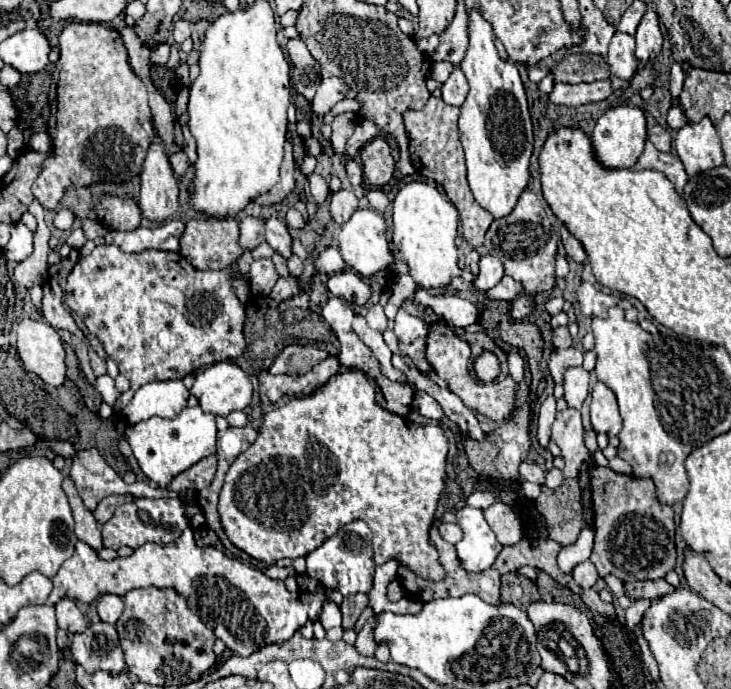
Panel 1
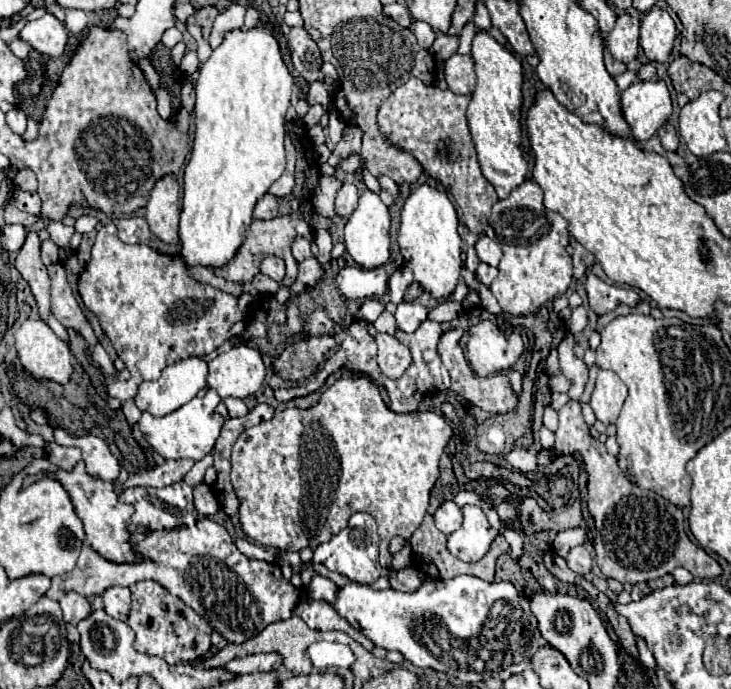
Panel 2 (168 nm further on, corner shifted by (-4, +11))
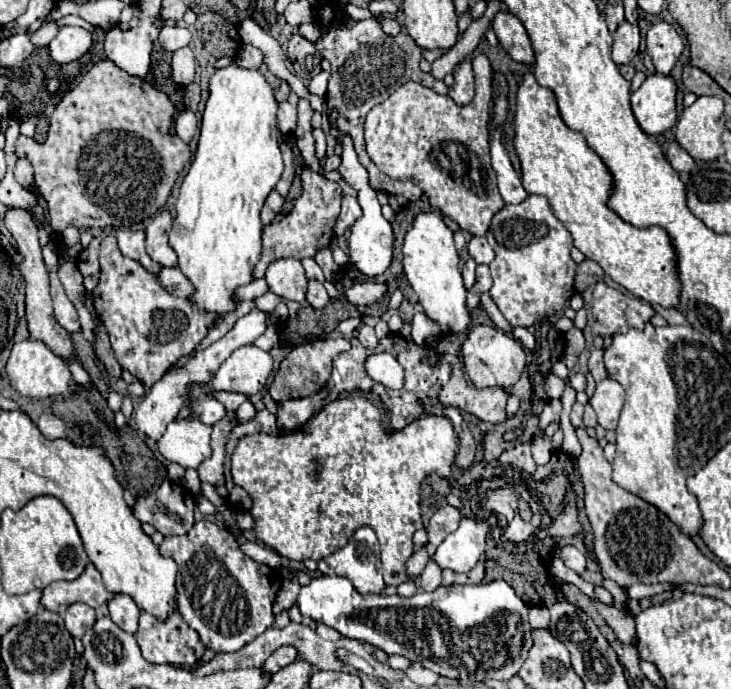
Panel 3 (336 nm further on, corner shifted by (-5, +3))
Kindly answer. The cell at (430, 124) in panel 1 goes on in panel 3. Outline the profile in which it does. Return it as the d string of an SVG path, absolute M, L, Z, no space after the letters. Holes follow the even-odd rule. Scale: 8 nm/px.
M485 54L475 56L473 66L477 66L477 94L471 104L457 106L449 96L439 96L417 82L407 82L399 86L383 104L369 110L365 118L365 142L369 158L381 172L393 180L413 180L429 198L429 204L443 216L455 220L459 228L471 236L485 236L491 218L505 206L505 202L499 194L497 176L489 158L489 116L493 98L491 66Z

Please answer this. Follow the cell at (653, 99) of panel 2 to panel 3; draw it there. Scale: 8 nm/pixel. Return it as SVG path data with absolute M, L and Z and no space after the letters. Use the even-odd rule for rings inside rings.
M665 74L647 76L641 88L633 92L631 96L633 114L639 126L647 134L657 136L675 126L677 122L675 96L677 96L677 84L673 76Z

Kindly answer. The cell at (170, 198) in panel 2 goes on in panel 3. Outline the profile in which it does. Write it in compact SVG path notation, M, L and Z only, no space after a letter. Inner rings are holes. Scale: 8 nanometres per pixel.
M163 210L153 218L153 222L145 230L147 254L151 256L151 260L155 260L161 266L177 266L177 254L167 244L167 234L171 230L171 224L173 224L173 216L167 210Z

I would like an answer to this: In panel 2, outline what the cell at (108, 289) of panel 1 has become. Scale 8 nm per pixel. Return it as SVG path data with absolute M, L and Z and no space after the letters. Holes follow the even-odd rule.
M112 222L98 230L92 258L78 280L78 292L84 306L100 320L100 326L110 338L116 354L130 370L130 384L134 386L146 380L158 380L164 368L178 360L186 360L186 356L206 356L216 352L220 346L230 342L230 328L244 316L238 308L236 296L210 288L210 284L198 284L198 280L190 276L188 264L180 254L154 252L146 244L124 244Z

